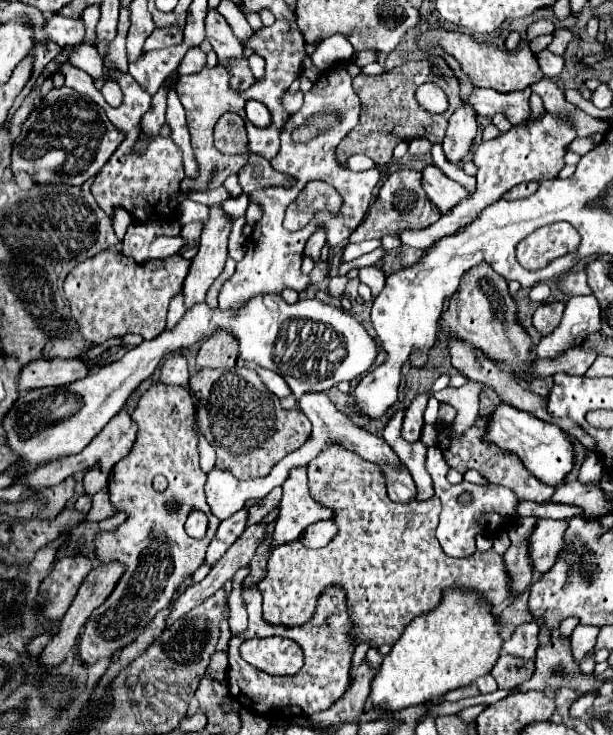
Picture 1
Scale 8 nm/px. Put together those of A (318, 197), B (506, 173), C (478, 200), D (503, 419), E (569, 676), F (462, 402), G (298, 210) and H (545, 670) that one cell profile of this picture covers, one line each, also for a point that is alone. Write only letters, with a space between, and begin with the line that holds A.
A G
B C
D
E H
F

